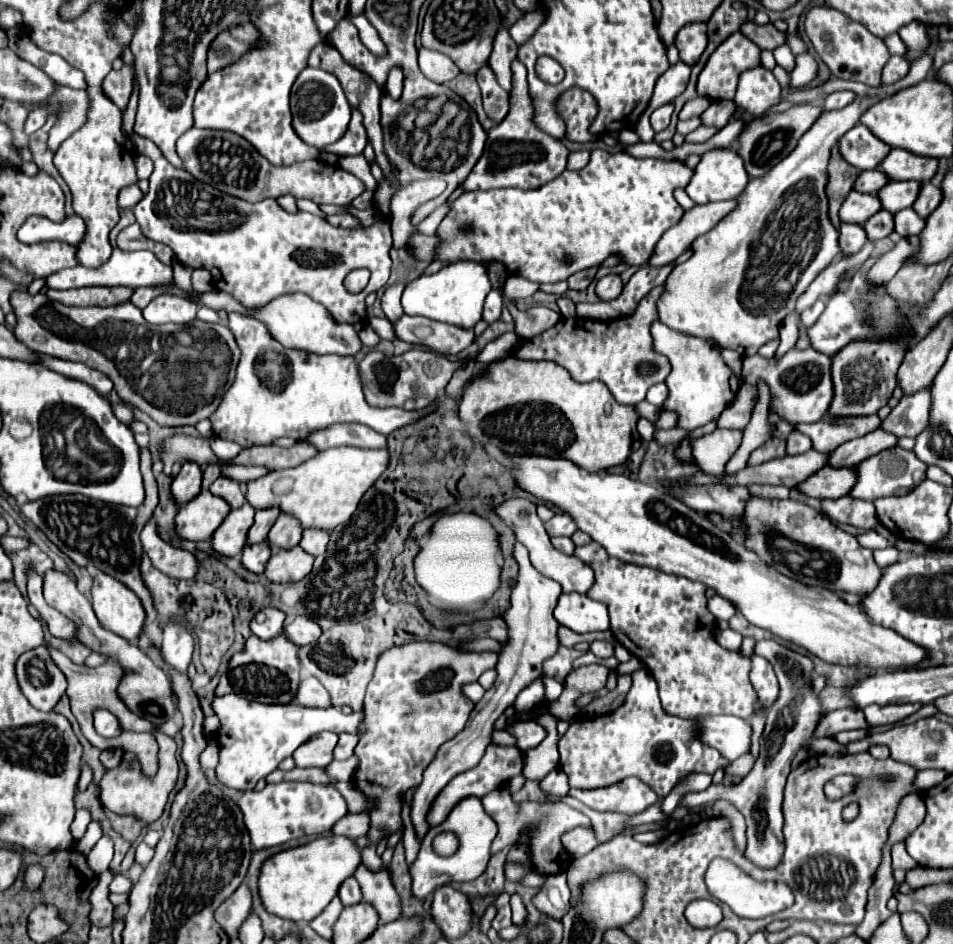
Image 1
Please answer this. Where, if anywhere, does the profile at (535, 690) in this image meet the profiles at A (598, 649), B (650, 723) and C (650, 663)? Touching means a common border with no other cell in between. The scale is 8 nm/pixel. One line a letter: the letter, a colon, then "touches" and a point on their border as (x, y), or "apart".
A: apart
B: apart
C: apart

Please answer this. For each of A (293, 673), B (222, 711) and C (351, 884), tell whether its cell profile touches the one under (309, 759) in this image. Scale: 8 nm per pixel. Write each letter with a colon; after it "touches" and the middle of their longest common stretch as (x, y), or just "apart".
A: apart
B: touches (314, 736)
C: apart

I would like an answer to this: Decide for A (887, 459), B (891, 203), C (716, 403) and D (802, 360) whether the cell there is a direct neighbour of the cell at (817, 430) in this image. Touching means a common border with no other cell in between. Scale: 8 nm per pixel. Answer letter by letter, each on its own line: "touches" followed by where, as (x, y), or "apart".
A: apart
B: apart
C: apart
D: touches (810, 423)

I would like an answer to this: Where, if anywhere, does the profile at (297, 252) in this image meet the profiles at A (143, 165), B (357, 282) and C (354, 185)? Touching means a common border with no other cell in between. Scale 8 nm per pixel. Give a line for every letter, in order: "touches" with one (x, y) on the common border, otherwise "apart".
A: touches (150, 159)
B: touches (365, 285)
C: touches (223, 191)

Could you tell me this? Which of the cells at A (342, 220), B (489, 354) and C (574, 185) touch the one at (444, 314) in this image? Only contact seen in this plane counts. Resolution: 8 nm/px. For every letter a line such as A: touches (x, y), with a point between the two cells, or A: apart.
A: apart
B: apart
C: touches (465, 259)

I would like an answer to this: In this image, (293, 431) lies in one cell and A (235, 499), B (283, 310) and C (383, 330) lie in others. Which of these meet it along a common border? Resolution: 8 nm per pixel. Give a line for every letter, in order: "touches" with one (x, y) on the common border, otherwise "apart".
A: apart
B: touches (286, 346)
C: apart

